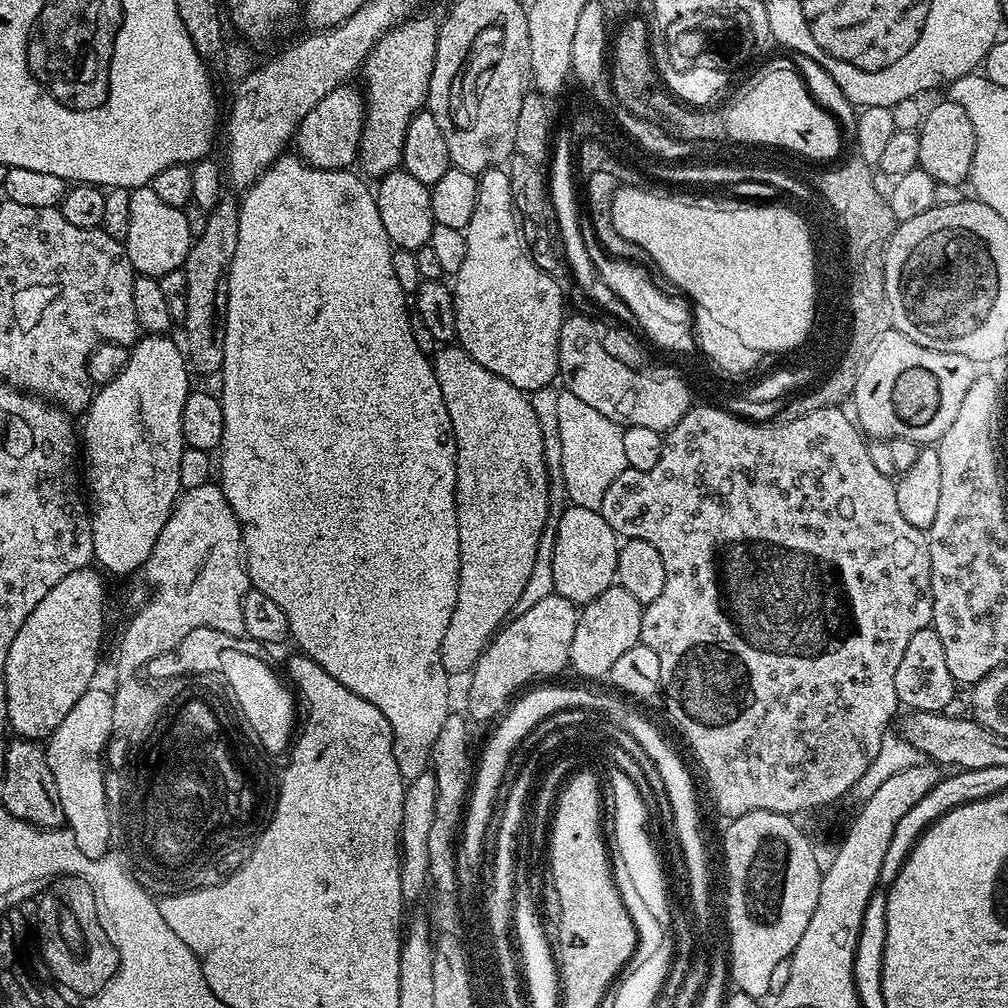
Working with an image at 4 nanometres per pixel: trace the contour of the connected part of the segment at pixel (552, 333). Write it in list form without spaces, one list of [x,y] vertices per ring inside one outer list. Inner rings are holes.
[[[503,167],[486,169],[478,176],[476,185],[478,186],[478,202],[474,202],[474,214],[470,217],[468,223],[470,230],[465,231],[464,234],[466,238],[466,258],[462,261],[462,270],[454,273],[456,284],[454,283],[452,297],[456,309],[456,340],[459,347],[464,348],[466,354],[470,354],[470,358],[474,358],[474,362],[478,362],[478,366],[486,366],[486,370],[490,370],[490,374],[498,374],[498,378],[506,378],[506,382],[510,382],[510,386],[514,386],[519,392],[531,394],[540,387],[551,385],[557,379],[560,371],[558,366],[558,338],[566,315],[564,292],[560,289],[563,287],[561,281],[543,272],[532,260],[532,253],[526,243],[525,233],[520,227],[520,217],[516,214],[516,202],[512,198],[512,187],[510,186],[507,171]]]

